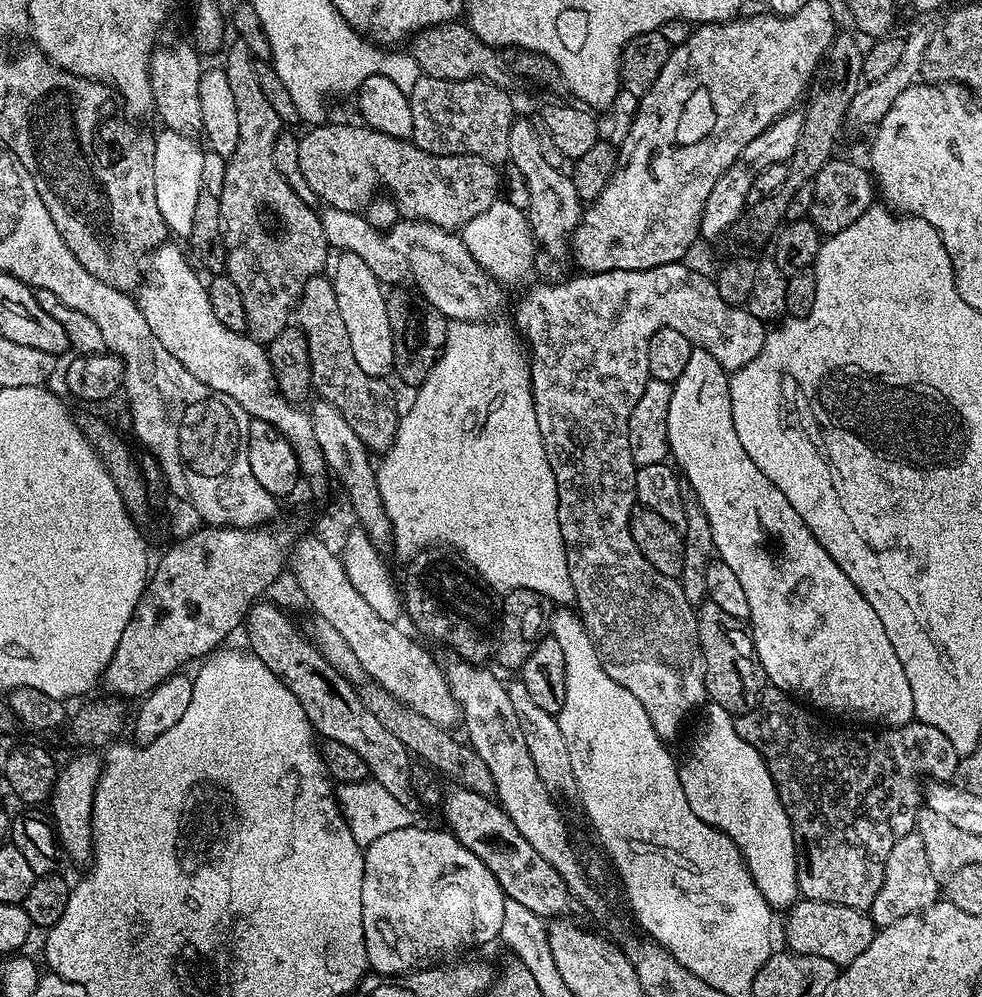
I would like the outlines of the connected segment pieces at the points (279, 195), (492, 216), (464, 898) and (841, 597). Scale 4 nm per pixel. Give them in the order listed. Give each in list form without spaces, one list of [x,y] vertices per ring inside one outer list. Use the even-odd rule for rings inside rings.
[[[244,43],[228,44],[227,50],[222,69],[230,82],[238,112],[238,144],[223,165],[224,181],[218,187],[224,245],[228,251],[226,274],[238,286],[238,294],[242,294],[247,331],[252,339],[269,342],[289,327],[308,280],[325,271],[330,249],[317,209],[294,194],[275,165],[274,146],[282,125],[266,94],[262,94],[262,86],[258,86],[257,61]],[[263,208],[269,208],[284,223],[277,236],[271,236],[260,225]]]
[[[505,198],[497,199],[478,218],[470,218],[462,229],[462,239],[466,250],[501,285],[516,284],[532,272],[532,248],[534,240],[530,235],[528,217],[516,209]]]
[[[411,826],[406,829],[393,830],[390,834],[385,834],[382,838],[365,847],[364,853],[364,873],[362,874],[362,926],[364,927],[364,941],[366,942],[366,954],[368,955],[368,966],[373,973],[399,977],[399,972],[411,973],[413,970],[423,969],[425,966],[435,965],[437,962],[444,962],[447,956],[452,956],[455,952],[464,952],[467,948],[476,948],[479,944],[488,944],[493,939],[499,937],[502,928],[502,910],[506,899],[504,892],[498,886],[494,874],[482,863],[462,842],[458,842],[455,836],[447,830],[439,832],[436,828],[418,828]]]
[[[699,346],[693,347],[682,378],[672,385],[668,451],[671,459],[676,459],[675,467],[682,473],[687,487],[692,487],[695,503],[710,522],[715,555],[734,570],[738,582],[742,582],[742,590],[746,590],[752,641],[767,683],[773,689],[807,702],[821,713],[845,716],[848,722],[861,720],[861,725],[880,728],[900,728],[913,723],[914,694],[910,694],[906,670],[902,670],[902,662],[898,662],[898,654],[894,654],[886,626],[882,626],[878,614],[874,614],[874,606],[870,606],[854,582],[842,574],[842,566],[826,554],[806,522],[798,518],[798,510],[790,506],[786,494],[782,494],[782,490],[754,466],[750,454],[742,450],[742,442],[738,442],[734,430],[728,377],[729,373],[714,354]]]

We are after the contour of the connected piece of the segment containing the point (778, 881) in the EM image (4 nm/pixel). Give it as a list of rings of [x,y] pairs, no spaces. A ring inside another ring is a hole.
[[[709,703],[708,717],[704,720],[704,729],[700,732],[700,737],[696,740],[696,745],[692,748],[692,753],[685,758],[684,764],[679,765],[678,771],[680,774],[680,785],[682,790],[686,794],[686,802],[690,802],[690,810],[694,810],[694,814],[698,814],[698,818],[702,822],[706,822],[712,828],[716,828],[719,832],[724,832],[734,842],[734,846],[740,848],[740,853],[744,855],[744,865],[750,870],[750,874],[754,878],[754,882],[758,886],[758,890],[762,894],[762,898],[766,898],[766,902],[774,910],[788,910],[796,904],[798,897],[800,896],[800,885],[796,882],[796,875],[800,869],[798,863],[798,841],[794,830],[792,829],[792,823],[790,818],[786,814],[786,810],[782,806],[782,802],[778,798],[778,790],[776,789],[776,783],[774,778],[770,774],[770,770],[766,766],[766,762],[762,758],[762,754],[758,754],[758,750],[754,750],[754,746],[750,746],[750,742],[746,742],[736,732],[736,722],[733,713],[722,710],[722,706],[718,706],[714,703]]]

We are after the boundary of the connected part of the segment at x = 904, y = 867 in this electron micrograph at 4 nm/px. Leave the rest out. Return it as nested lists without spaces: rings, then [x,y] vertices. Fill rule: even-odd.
[[[914,830],[898,838],[898,842],[894,842],[894,850],[890,850],[890,858],[886,858],[882,890],[878,890],[878,898],[874,898],[870,909],[875,927],[885,928],[898,922],[898,918],[906,918],[906,914],[918,914],[935,904],[938,899],[936,884],[938,878],[934,870],[930,870],[930,861],[926,859],[926,842],[922,842],[920,833]]]

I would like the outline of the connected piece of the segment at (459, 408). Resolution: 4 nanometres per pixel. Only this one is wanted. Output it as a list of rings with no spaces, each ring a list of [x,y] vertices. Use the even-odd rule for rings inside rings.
[[[457,320],[449,323],[444,353],[438,358],[434,370],[430,370],[426,382],[415,389],[413,396],[416,397],[413,398],[408,413],[405,411],[400,417],[400,426],[396,431],[396,438],[391,448],[383,455],[381,460],[384,461],[381,464],[379,461],[376,468],[378,490],[388,515],[388,521],[392,523],[391,539],[396,540],[396,548],[405,558],[411,558],[417,552],[431,549],[433,546],[451,546],[457,553],[460,551],[472,563],[473,569],[471,568],[471,571],[489,589],[497,588],[500,594],[517,590],[543,593],[546,594],[547,599],[553,605],[560,606],[571,601],[574,593],[572,591],[572,579],[564,563],[566,550],[564,549],[562,530],[558,526],[558,506],[560,505],[558,502],[558,486],[554,482],[554,470],[550,470],[550,462],[546,458],[544,439],[540,433],[534,408],[530,360],[526,355],[526,348],[521,337],[515,331],[512,333],[504,324],[488,323],[492,322]]]

